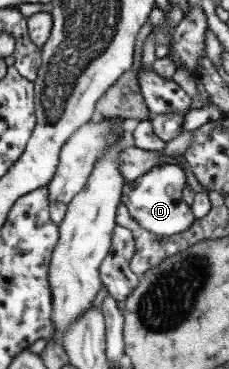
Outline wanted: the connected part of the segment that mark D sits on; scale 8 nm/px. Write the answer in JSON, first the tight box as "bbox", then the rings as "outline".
{"bbox":[120,164,194,237],"outline":[[[164,164],[149,169],[147,173],[141,174],[141,177],[125,182],[121,189],[120,200],[131,219],[143,229],[157,237],[172,236],[184,232],[194,220],[190,205],[187,205],[182,199],[184,187],[183,170],[177,165]]]}

